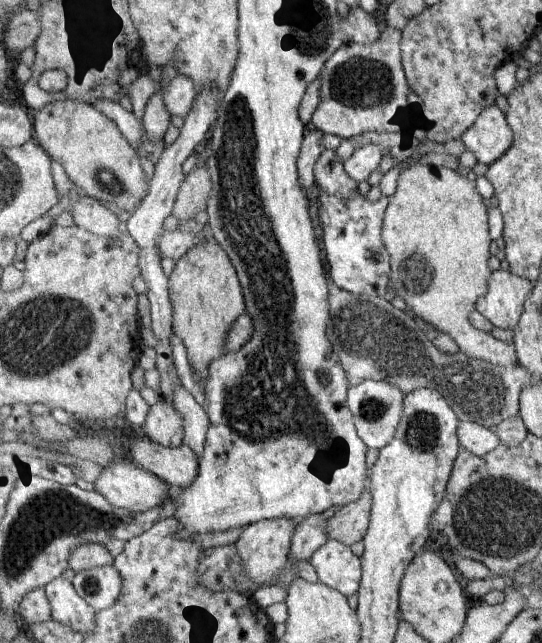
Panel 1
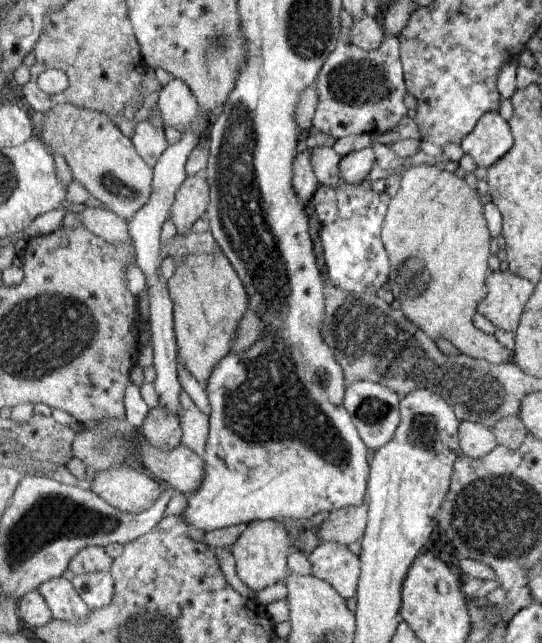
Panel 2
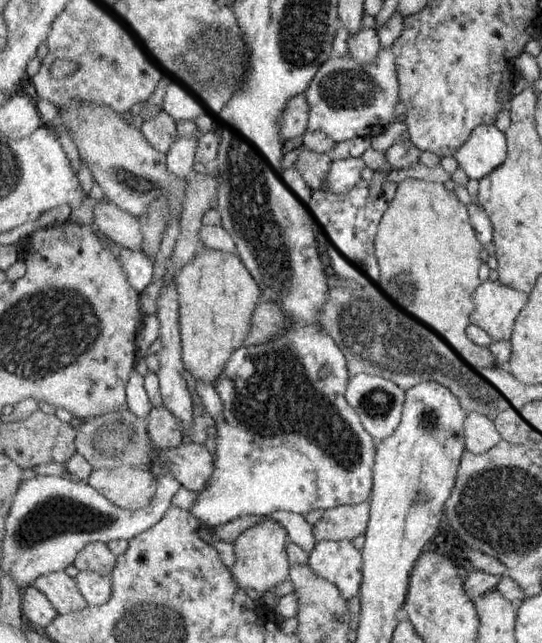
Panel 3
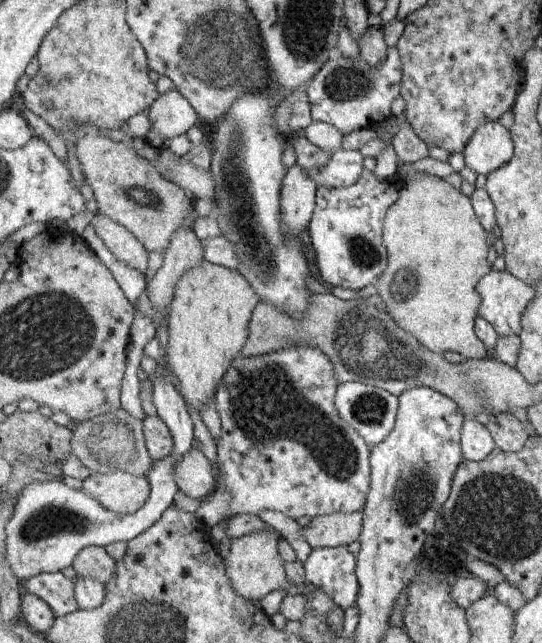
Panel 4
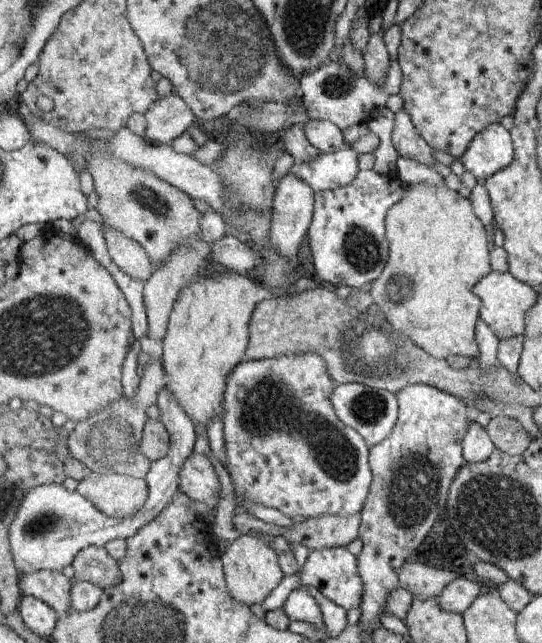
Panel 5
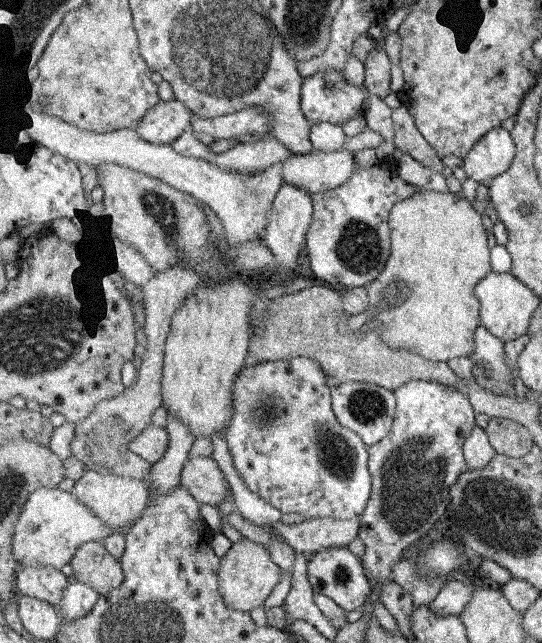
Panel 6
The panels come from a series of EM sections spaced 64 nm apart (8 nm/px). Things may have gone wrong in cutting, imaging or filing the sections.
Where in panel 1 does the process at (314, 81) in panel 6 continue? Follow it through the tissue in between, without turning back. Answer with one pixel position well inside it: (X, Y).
(365, 89)

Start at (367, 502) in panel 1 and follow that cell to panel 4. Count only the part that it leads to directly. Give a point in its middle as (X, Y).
(339, 529)

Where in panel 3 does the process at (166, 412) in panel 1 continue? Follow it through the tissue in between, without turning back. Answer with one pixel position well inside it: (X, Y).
(166, 430)

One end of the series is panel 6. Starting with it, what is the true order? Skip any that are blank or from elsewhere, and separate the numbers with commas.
6, 5, 4, 3, 2, 1

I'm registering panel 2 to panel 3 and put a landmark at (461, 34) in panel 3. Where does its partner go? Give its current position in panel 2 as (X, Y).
(466, 29)

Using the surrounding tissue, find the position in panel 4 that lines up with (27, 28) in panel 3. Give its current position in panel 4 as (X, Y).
(16, 41)

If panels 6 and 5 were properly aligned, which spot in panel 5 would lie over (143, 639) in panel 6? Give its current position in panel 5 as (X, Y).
(143, 639)

